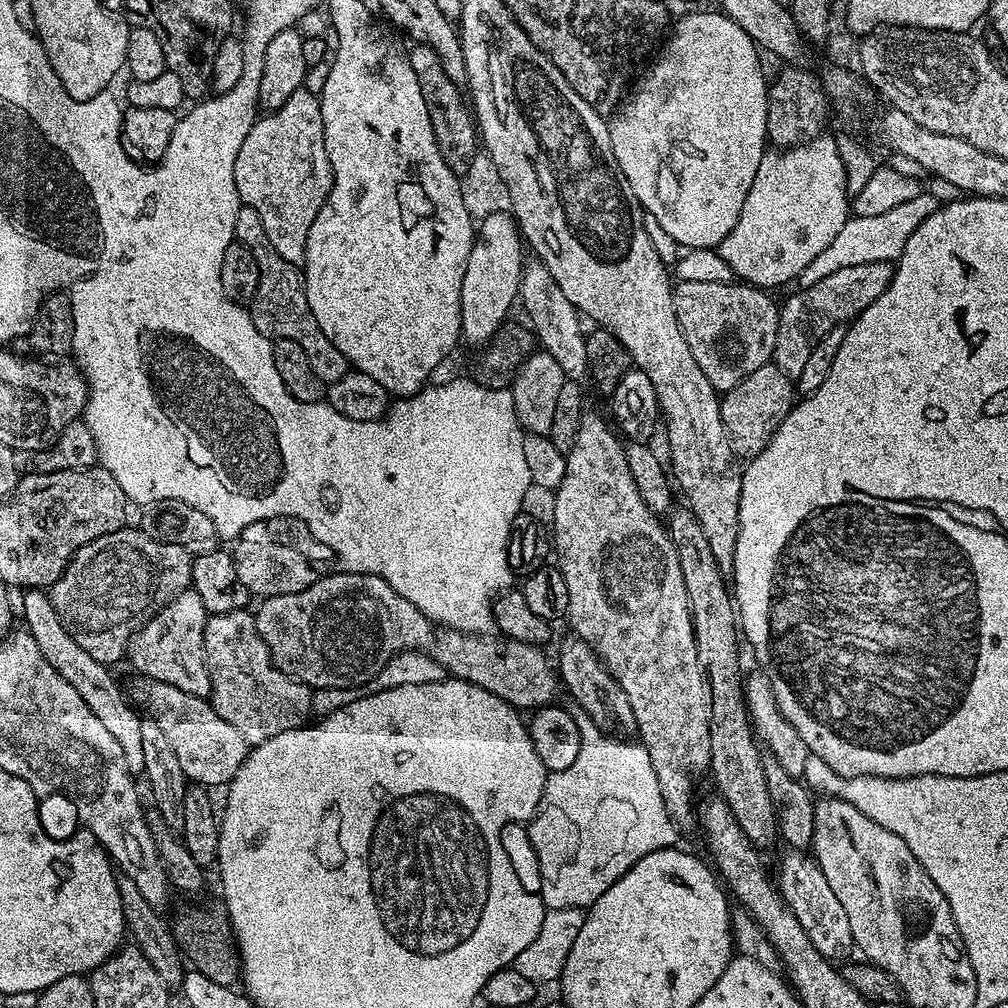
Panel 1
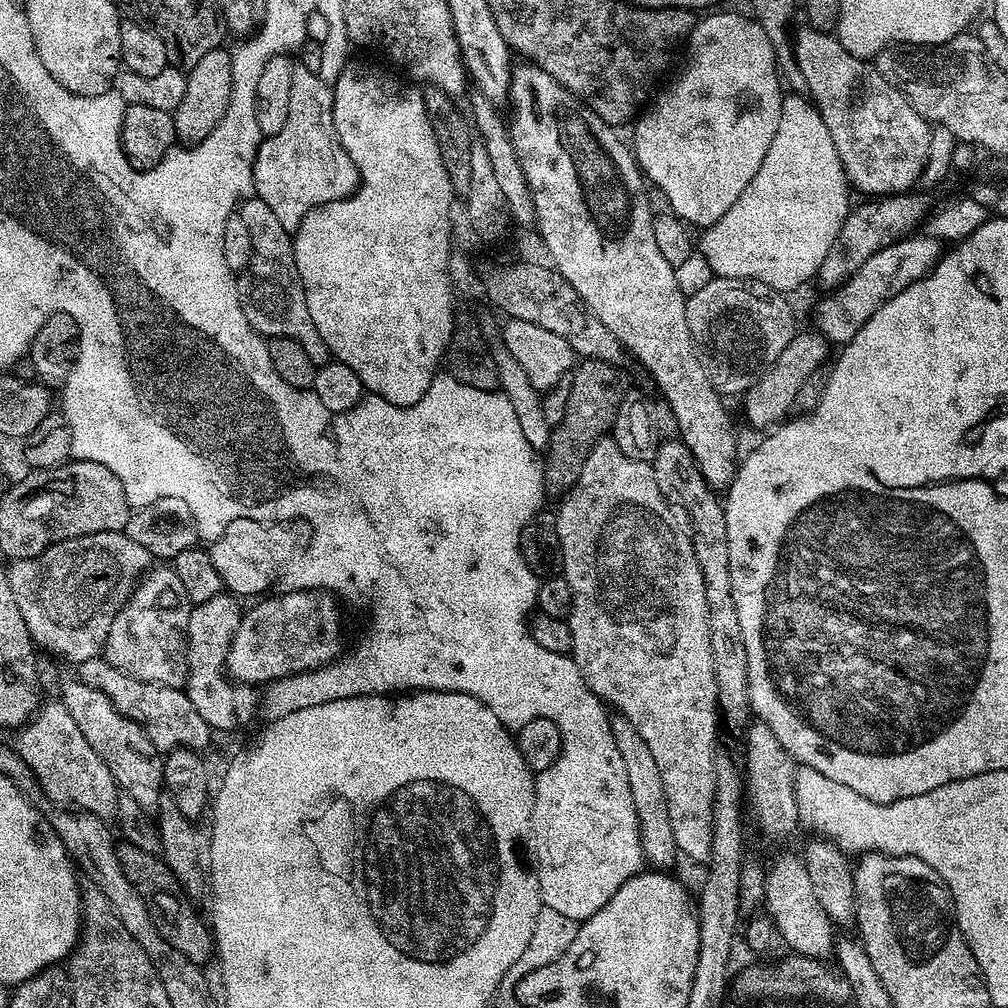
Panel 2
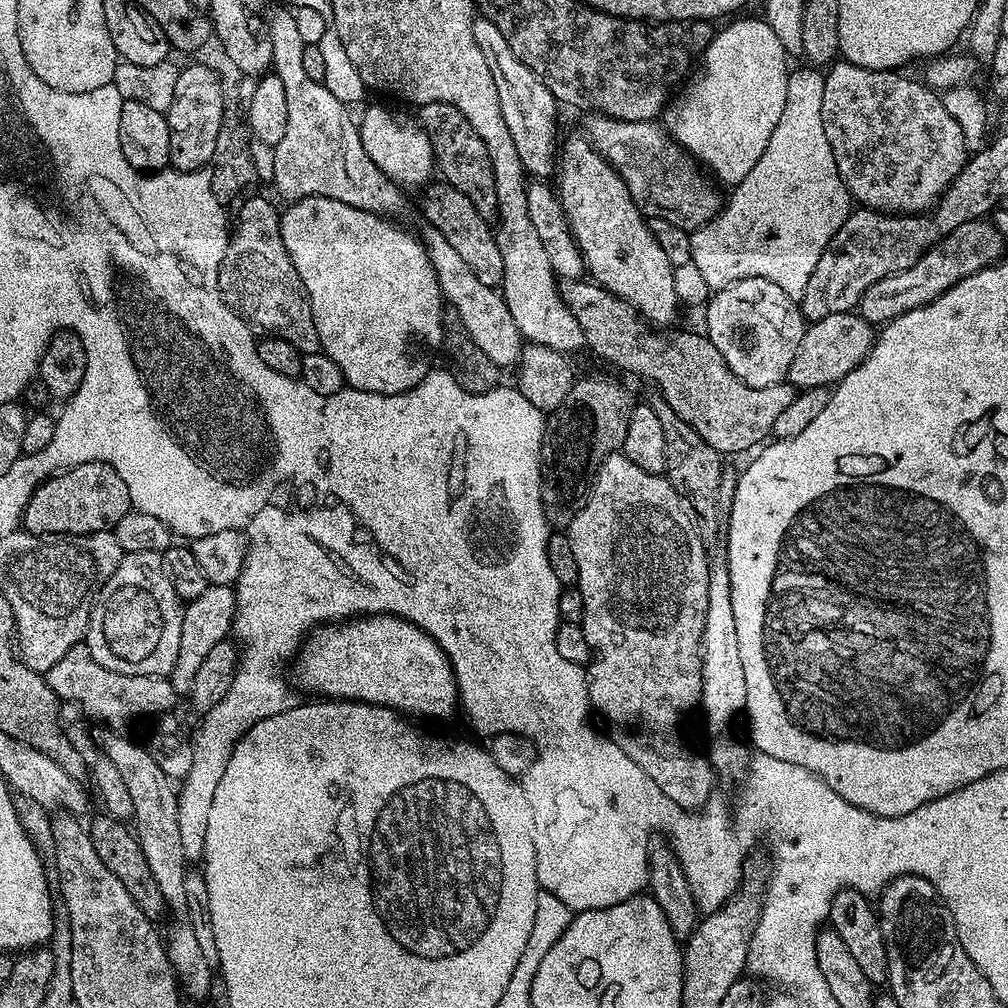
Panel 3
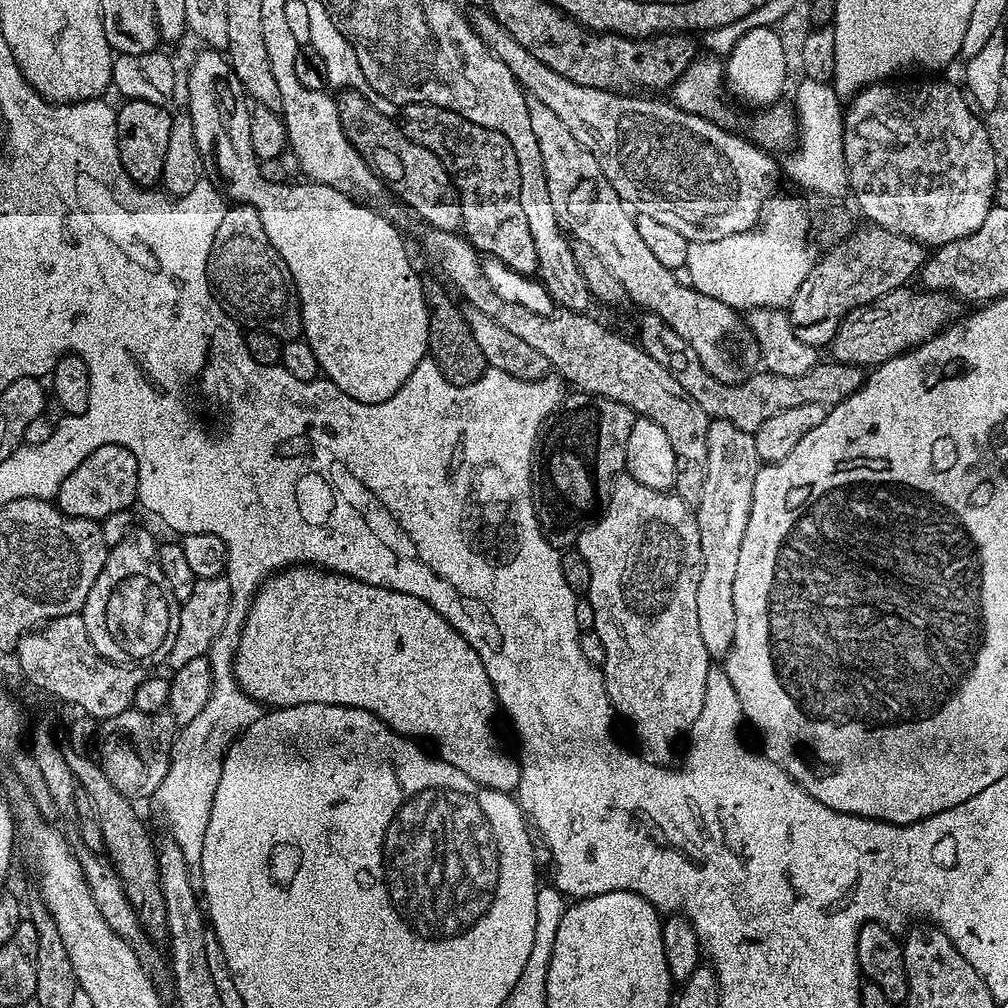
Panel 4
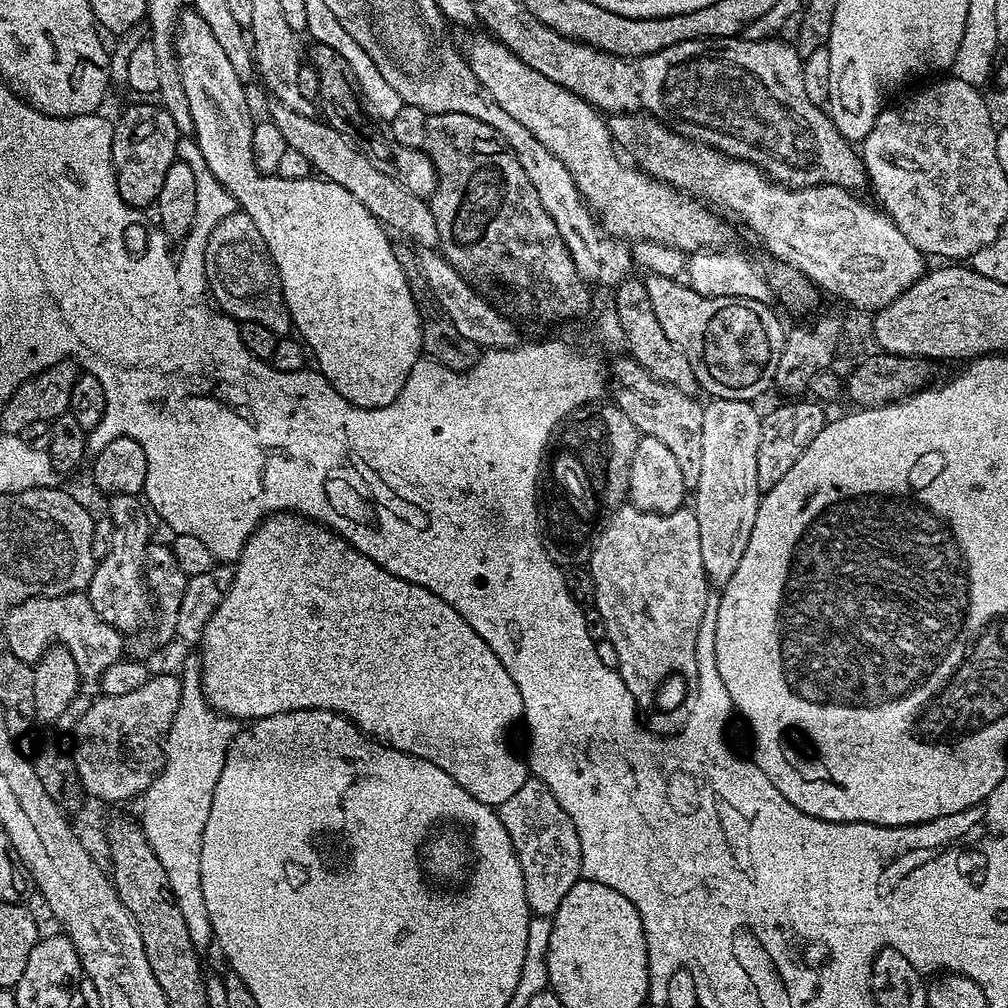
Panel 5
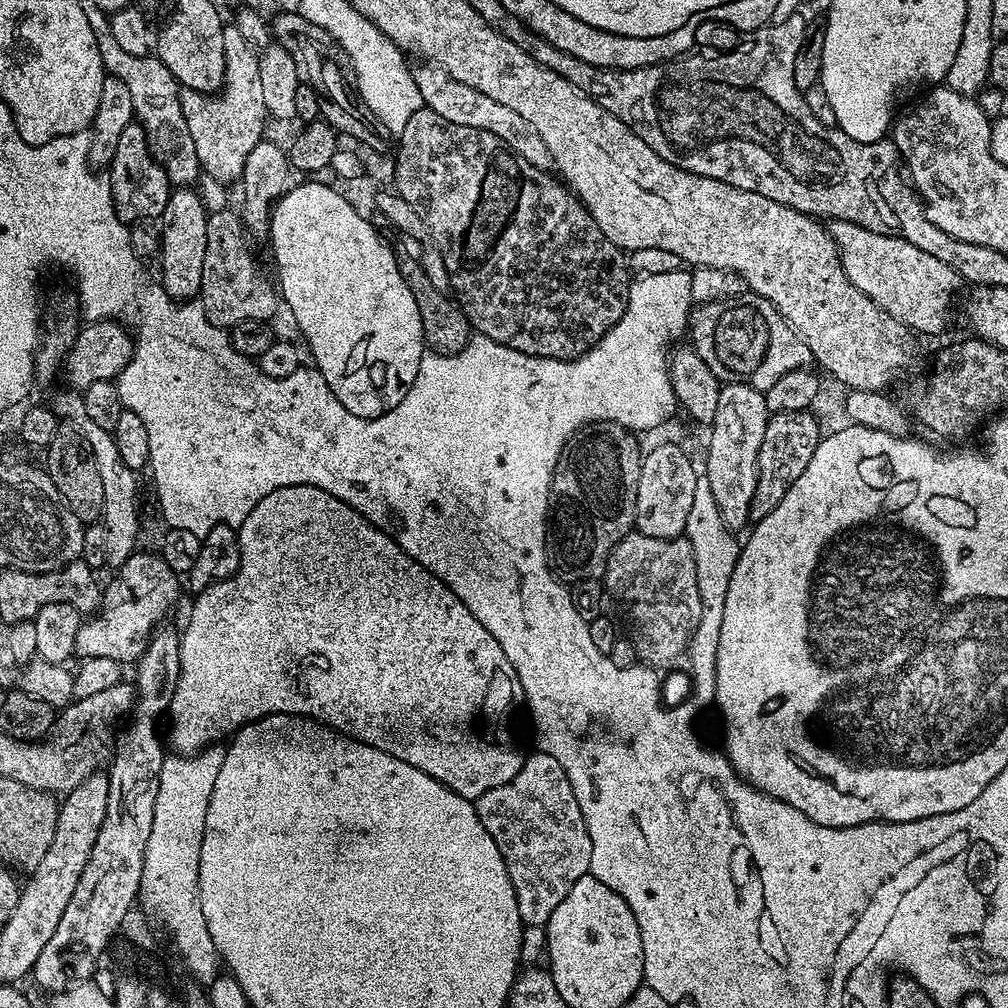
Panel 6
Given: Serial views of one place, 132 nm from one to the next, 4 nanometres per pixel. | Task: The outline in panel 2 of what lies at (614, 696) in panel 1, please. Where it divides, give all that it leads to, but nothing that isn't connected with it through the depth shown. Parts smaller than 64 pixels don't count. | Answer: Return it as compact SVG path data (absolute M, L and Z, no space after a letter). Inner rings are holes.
M616 714L609 719L610 730L614 734L614 746L618 746L618 754L622 754L622 766L626 766L626 782L630 782L632 805L636 811L636 820L640 823L638 837L644 859L653 869L672 870L678 861L674 830L670 830L670 810L666 810L666 790L662 790L662 777L658 775L646 741L634 726L622 715Z

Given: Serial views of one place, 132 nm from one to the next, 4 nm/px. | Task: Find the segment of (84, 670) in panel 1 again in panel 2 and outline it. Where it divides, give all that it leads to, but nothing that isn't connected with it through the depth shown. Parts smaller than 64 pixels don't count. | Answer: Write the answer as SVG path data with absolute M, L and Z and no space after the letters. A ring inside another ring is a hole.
M78 678L66 681L59 685L59 697L63 700L66 710L70 710L70 718L74 718L78 730L86 737L86 742L94 750L98 750L98 758L110 766L110 774L114 774L117 785L138 802L138 806L146 814L152 814L160 807L160 798L164 788L164 760L159 748L150 742L143 724L126 718L126 714L119 712L102 694L102 690L94 690Z

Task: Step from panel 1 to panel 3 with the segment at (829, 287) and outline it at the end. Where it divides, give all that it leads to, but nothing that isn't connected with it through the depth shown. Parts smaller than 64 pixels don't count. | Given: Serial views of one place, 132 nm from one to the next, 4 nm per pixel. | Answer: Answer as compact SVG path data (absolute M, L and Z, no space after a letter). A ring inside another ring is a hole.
M984 218L958 226L958 230L954 230L946 238L942 238L942 242L924 252L922 258L914 262L914 266L882 278L882 282L874 282L874 286L870 286L866 294L862 294L858 315L868 324L883 326L918 306L929 304L931 300L936 300L943 292L950 290L950 286L962 282L962 278L983 268L991 268L997 263L1005 255L1004 241L1005 234Z

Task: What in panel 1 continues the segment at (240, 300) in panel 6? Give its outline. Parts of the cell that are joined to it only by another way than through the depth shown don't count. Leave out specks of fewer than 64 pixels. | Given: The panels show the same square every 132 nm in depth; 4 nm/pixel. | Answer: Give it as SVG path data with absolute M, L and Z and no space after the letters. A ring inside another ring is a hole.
M241 206L238 210L235 239L253 252L260 271L257 292L250 301L254 326L258 326L260 333L271 341L290 338L298 342L298 346L306 350L314 374L318 374L318 378L322 378L326 386L338 382L338 378L342 378L349 372L350 365L342 354L342 350L338 350L338 346L334 346L334 342L330 342L330 338L322 334L322 326L314 322L310 302L306 302L306 290L301 269L283 260L274 250L274 246L270 246L266 238L266 230L262 230L262 218L258 218L253 208Z

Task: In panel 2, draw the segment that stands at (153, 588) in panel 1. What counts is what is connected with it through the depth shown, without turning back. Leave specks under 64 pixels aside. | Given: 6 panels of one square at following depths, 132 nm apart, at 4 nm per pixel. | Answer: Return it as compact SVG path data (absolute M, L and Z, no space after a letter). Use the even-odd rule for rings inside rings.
M99 532L98 534L86 534L78 538L63 540L57 544L52 544L45 548L42 554L38 554L29 560L13 560L8 568L8 581L10 590L14 590L14 598L18 602L18 610L22 610L22 618L26 618L26 630L30 630L33 645L37 649L45 648L44 652L51 654L53 657L65 656L72 663L72 666L78 666L90 658L101 655L104 650L104 643L110 634L110 626L114 618L122 610L122 606L132 597L132 591L136 589L142 577L153 567L154 557L148 553L146 546L138 546L134 538L130 538L125 532Z

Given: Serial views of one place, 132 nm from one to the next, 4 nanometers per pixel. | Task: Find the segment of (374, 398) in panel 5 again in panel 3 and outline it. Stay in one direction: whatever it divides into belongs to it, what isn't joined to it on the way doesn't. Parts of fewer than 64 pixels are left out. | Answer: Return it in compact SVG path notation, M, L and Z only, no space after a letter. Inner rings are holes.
M292 202L287 207L288 209L283 209L280 212L282 242L286 246L286 254L290 254L290 262L294 262L294 270L298 270L298 278L302 278L302 286L306 286L306 294L310 298L310 306L312 307L312 321L318 330L321 349L330 359L338 362L338 370L342 370L345 385L383 396L402 394L410 391L414 386L418 386L418 382L422 382L422 378L426 378L426 374L433 371L432 355L435 352L437 355L446 335L446 327L444 328L445 309L442 307L438 278L434 274L434 266L430 266L430 260L423 243L413 233L412 237L410 233L403 232L398 225L391 224L391 219L376 216L372 212L363 212L354 206L335 202Z

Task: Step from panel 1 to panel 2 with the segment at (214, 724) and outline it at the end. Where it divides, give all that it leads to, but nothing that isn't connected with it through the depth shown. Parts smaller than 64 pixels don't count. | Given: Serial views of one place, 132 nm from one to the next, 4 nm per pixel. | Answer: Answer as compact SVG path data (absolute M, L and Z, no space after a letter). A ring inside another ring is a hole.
M103 655L90 658L78 665L78 679L86 682L88 686L94 686L94 690L102 690L110 702L114 702L116 709L126 718L143 724L150 742L159 748L161 753L168 751L191 748L193 750L204 750L214 737L214 729L194 710L190 703L187 691L179 688L167 688L161 684L149 684L146 680L139 680L104 660Z

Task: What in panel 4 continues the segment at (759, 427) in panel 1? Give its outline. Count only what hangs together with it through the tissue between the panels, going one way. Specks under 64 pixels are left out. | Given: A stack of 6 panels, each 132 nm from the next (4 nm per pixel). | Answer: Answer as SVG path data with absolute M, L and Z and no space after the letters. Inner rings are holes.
M905 286L878 298L872 304L861 308L855 308L850 314L846 314L840 321L840 329L836 332L830 345L835 363L838 364L859 364L861 366L875 366L884 364L890 358L900 356L909 348L917 348L930 338L934 338L939 332L944 331L949 324L960 319L962 315L961 301L957 297L943 290L919 290Z

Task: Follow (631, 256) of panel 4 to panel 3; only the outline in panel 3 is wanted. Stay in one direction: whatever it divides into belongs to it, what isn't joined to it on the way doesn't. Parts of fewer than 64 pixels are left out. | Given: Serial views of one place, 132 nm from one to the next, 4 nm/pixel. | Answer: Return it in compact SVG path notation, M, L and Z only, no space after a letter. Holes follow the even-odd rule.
M483 18L473 19L474 42L478 42L478 50L482 50L482 58L486 58L486 66L490 66L490 74L494 74L494 86L498 86L498 106L502 106L502 118L506 118L506 130L510 130L510 138L514 138L514 150L518 150L518 158L522 162L525 173L536 178L548 178L553 175L554 165L558 160L558 136L556 140L556 108L558 102L550 90L526 66L526 62L518 62L518 54L510 50L510 42L494 26L494 22Z

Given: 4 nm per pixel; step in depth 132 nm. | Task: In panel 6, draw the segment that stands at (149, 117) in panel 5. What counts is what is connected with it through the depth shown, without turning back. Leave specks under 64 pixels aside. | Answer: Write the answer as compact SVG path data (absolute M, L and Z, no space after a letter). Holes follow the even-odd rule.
M138 122L122 130L122 138L118 138L118 150L114 150L114 158L107 169L106 179L112 186L114 210L120 221L129 226L135 226L139 220L159 221L166 210L168 195L174 190L173 185L168 182L166 170L162 170L162 166L148 149L146 130Z

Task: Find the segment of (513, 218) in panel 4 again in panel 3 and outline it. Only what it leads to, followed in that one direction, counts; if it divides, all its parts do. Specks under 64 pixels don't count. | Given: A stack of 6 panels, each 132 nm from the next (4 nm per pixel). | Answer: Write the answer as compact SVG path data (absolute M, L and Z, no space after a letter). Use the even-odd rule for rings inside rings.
M446 102L419 105L418 112L419 126L429 139L429 149L439 175L441 172L451 187L462 190L462 194L470 198L470 202L478 211L485 214L495 213L494 170L490 154L486 150L486 142L477 134L474 126L470 126L470 122L466 122L466 118L462 118L462 114Z

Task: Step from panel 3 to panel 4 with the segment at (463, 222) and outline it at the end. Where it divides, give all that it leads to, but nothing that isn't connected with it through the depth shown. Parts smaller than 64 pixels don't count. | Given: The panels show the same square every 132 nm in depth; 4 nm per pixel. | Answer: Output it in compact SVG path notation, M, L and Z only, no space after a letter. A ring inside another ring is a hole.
M363 91L344 92L335 97L335 102L346 138L350 138L361 156L371 163L373 172L381 181L392 187L393 194L400 196L402 203L409 204L425 220L425 225L459 233L462 228L460 195L443 162L426 150L426 146L405 136L403 127L393 117L373 108Z

